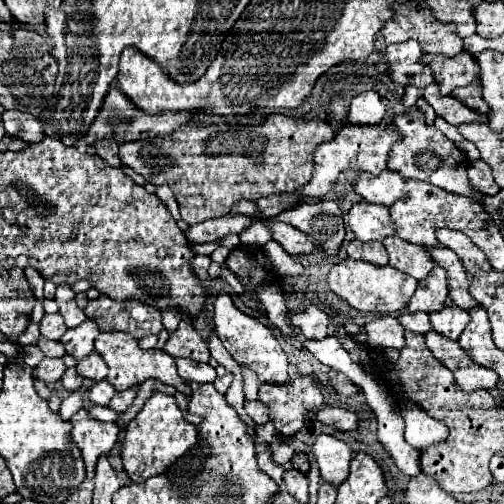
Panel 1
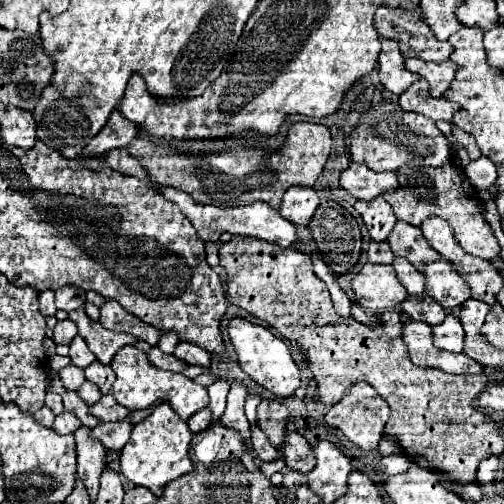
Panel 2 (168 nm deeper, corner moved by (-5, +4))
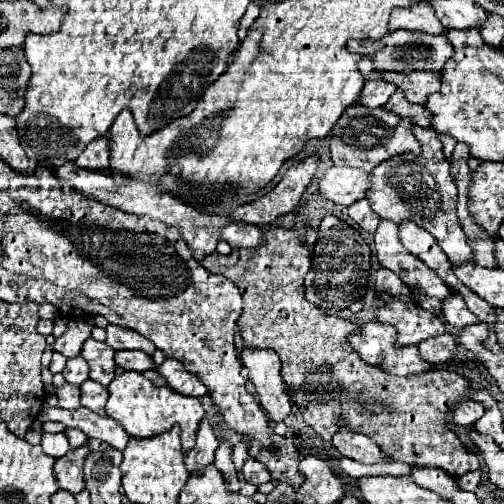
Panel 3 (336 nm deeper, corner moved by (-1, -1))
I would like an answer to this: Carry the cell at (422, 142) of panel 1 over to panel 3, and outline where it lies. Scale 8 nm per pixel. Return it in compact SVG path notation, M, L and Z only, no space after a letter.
M355 104L343 112L339 122L333 126L333 140L331 140L331 154L335 166L349 166L359 168L363 172L375 170L379 162L393 158L395 154L419 154L419 140L413 134L413 122L409 118L399 118L383 108L367 108L363 104Z

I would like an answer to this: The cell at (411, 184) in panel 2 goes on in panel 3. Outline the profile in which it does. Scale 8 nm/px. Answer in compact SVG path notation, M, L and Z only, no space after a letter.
M415 126L415 136L421 142L423 154L421 156L401 154L379 164L371 172L373 186L367 194L367 200L381 218L393 220L395 224L401 224L403 220L413 220L415 224L423 226L427 232L433 234L433 238L437 238L439 246L453 264L467 264L473 258L473 250L471 244L467 242L467 234L463 234L463 226L459 226L455 210L457 186L449 172L451 164L445 160L441 152L443 146L435 130Z

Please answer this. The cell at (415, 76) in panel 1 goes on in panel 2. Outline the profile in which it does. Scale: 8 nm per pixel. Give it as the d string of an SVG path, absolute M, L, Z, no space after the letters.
M383 39L379 55L379 79L381 85L393 95L401 95L411 83L419 79L419 75L407 73L407 69L403 69L403 63L405 59L399 53L399 45L395 45L395 41Z

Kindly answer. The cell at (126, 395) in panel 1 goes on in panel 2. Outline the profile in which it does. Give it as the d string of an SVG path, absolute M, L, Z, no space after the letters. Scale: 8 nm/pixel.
M109 393L107 397L101 397L95 405L89 407L89 415L97 417L101 423L107 423L107 421L123 421L129 413L127 413L127 409L117 405Z

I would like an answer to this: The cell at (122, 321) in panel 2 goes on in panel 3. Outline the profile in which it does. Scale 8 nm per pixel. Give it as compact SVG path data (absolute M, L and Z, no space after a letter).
M109 324L105 328L107 332L107 344L115 350L143 350L145 354L153 354L155 352L155 346L151 340L143 338L139 332L135 330L127 330L123 326L115 326L115 324Z

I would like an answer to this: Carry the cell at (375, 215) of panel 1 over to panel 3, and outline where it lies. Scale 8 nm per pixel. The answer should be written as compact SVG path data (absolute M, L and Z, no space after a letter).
M367 198L355 202L355 204L349 208L349 216L351 216L363 230L367 230L367 232L371 232L371 234L375 232L375 228L377 228L379 222L381 222L381 218L371 210L371 204L367 202Z

